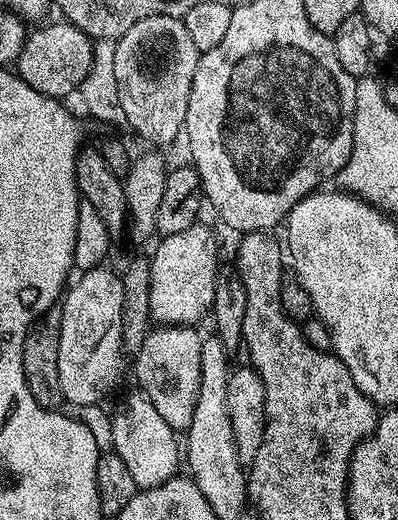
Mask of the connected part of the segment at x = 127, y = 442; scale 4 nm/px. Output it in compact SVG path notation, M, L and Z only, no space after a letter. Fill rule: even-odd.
M142 392L127 394L115 406L110 415L112 424L113 453L121 456L123 463L129 468L136 487L139 490L157 488L165 484L165 480L176 477L181 470L181 442L177 432L161 420L157 408Z

